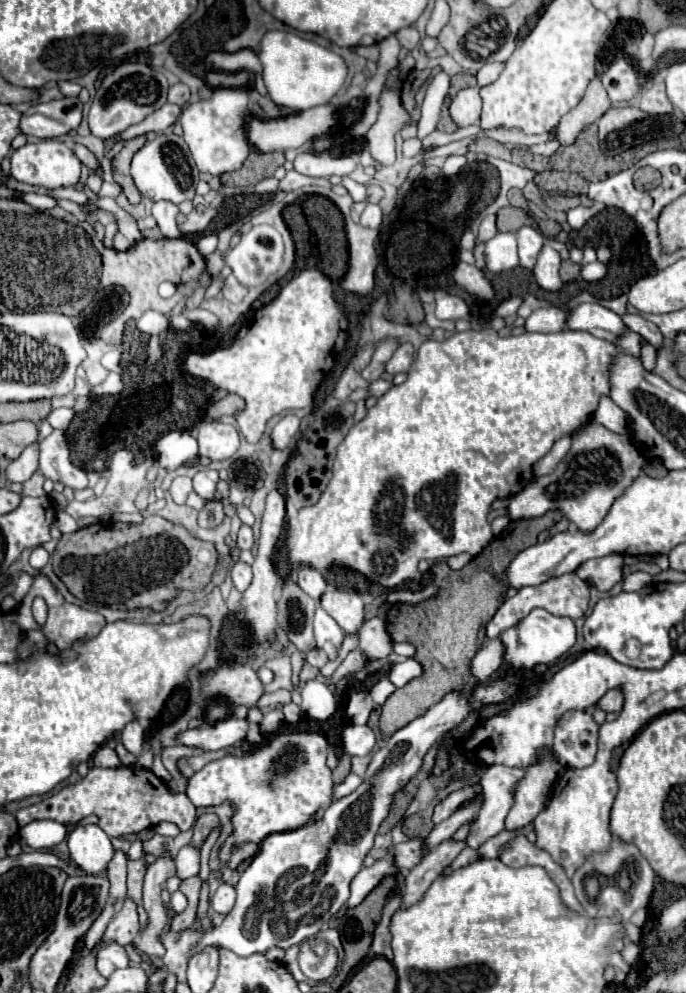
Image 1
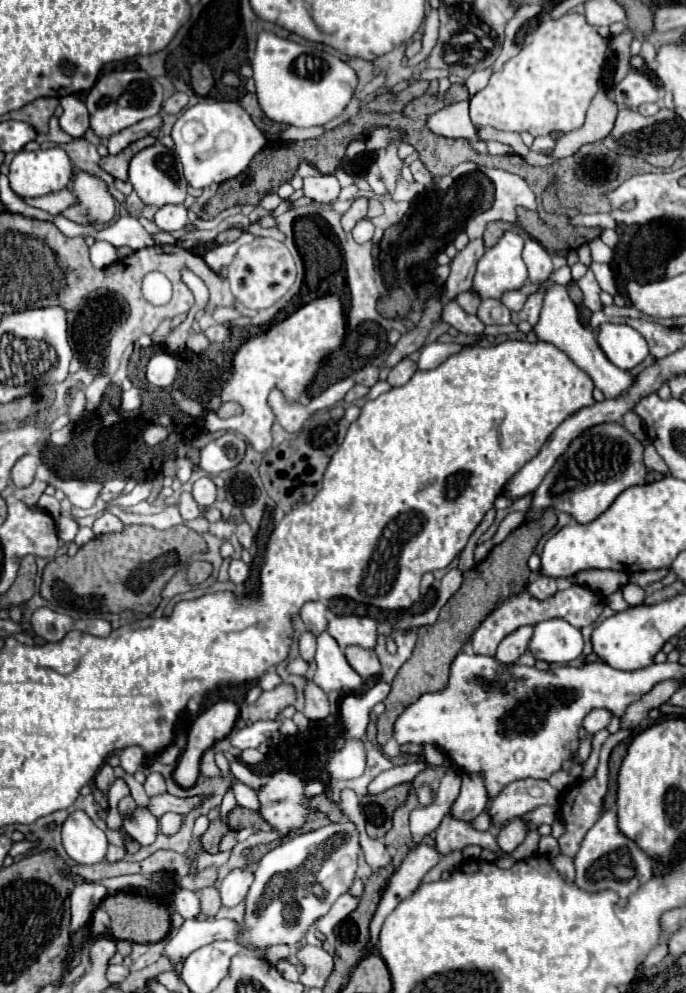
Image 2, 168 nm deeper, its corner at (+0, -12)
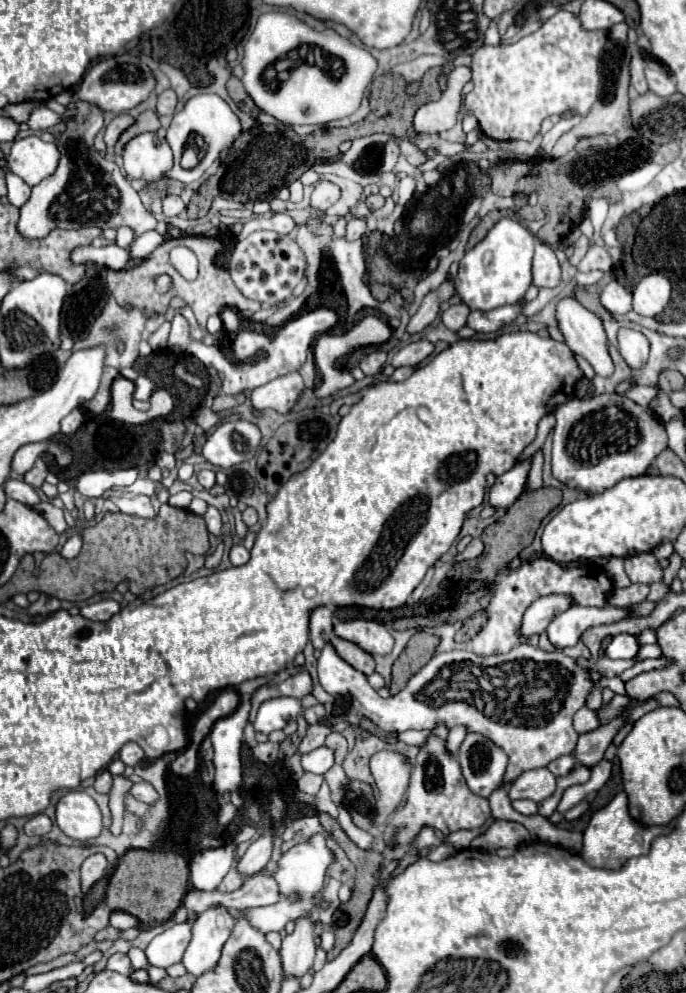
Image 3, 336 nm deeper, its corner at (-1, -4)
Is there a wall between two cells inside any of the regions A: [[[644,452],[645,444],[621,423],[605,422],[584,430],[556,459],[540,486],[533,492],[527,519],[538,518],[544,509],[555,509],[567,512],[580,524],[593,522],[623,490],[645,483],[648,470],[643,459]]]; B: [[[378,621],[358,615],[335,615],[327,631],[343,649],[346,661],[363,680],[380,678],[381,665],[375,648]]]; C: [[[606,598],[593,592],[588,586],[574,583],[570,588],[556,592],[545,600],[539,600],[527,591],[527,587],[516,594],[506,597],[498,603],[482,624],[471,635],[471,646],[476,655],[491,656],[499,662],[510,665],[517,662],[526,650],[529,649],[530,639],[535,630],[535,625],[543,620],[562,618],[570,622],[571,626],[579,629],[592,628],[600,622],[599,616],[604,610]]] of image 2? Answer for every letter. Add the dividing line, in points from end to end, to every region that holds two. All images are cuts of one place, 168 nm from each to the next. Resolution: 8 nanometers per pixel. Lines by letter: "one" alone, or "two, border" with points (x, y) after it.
A: one
B: two, border (343, 649), (347, 645), (352, 644), (364, 649), (374, 650)
C: two, border (534, 625), (529, 623), (514, 629), (497, 645), (495, 656)

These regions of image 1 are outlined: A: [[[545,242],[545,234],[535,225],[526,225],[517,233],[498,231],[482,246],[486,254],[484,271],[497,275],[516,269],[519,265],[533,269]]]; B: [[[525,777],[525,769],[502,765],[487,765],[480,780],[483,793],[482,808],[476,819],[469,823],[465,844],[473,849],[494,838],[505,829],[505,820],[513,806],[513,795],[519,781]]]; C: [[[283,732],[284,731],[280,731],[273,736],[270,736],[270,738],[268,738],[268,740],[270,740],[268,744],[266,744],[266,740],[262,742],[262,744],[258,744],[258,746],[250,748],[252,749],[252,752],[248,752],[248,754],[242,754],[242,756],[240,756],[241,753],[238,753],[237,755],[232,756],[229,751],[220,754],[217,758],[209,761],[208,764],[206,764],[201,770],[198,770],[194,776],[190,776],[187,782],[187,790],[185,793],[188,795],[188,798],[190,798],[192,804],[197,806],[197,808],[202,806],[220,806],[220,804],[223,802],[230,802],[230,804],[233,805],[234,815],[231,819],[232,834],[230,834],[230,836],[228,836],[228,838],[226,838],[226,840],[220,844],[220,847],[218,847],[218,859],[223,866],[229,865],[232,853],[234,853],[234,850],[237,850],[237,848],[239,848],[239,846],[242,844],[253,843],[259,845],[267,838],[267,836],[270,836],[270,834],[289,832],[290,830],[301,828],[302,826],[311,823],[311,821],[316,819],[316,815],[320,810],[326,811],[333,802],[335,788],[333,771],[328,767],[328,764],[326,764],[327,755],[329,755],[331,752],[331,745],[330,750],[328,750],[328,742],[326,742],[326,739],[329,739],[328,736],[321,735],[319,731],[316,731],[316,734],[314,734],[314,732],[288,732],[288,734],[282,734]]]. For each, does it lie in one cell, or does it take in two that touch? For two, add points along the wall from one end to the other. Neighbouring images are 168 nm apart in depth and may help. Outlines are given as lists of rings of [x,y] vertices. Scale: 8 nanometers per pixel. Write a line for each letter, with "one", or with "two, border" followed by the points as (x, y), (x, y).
A: two, border (517, 233), (516, 252), (519, 264)
B: one
C: one

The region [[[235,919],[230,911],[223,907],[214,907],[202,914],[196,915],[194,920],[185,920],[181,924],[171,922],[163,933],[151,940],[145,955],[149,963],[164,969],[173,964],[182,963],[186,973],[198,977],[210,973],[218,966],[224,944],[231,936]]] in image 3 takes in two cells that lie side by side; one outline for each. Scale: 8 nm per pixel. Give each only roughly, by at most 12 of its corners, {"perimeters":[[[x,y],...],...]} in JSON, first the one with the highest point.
{"perimeters":[[[223,907],[196,915],[181,963],[198,977],[218,966],[235,919]],[[195,921],[171,922],[144,950],[164,969],[181,963]]]}

